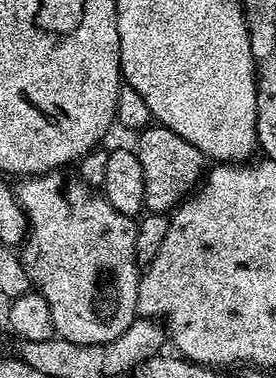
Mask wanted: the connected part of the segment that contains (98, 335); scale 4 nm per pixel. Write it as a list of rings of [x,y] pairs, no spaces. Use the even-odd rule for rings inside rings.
[[[69,172],[40,173],[17,182],[18,202],[26,210],[29,225],[20,256],[26,274],[48,303],[48,311],[52,311],[55,334],[80,345],[103,345],[124,335],[136,319],[140,276],[136,257],[137,224],[135,218],[116,211],[101,192],[86,185],[77,175],[69,177],[66,173]]]

